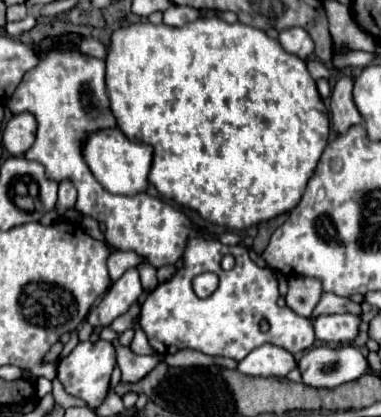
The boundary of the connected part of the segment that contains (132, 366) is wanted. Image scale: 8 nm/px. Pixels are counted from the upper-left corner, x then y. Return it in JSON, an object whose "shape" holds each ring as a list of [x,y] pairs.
{"shape":[[[113,339],[113,347],[115,347],[117,365],[123,373],[123,377],[121,377],[123,383],[137,383],[139,379],[143,379],[151,369],[155,369],[164,360],[164,356],[157,353],[144,356],[135,355],[127,347],[123,347],[117,339]]]}

